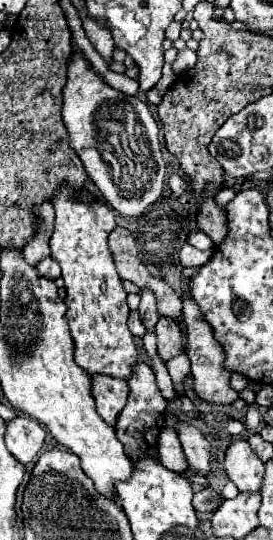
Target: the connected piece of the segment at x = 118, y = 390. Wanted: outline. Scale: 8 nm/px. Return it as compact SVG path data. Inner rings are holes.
M93 375L91 377L91 395L97 403L97 413L109 425L115 425L119 411L127 403L127 383L125 379L109 377L109 375Z

